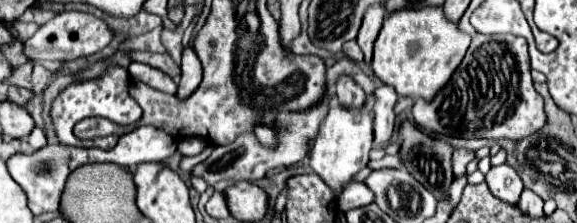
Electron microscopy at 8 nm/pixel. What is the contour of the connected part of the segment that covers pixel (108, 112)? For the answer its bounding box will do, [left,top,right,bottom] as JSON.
[53,67,141,147]

